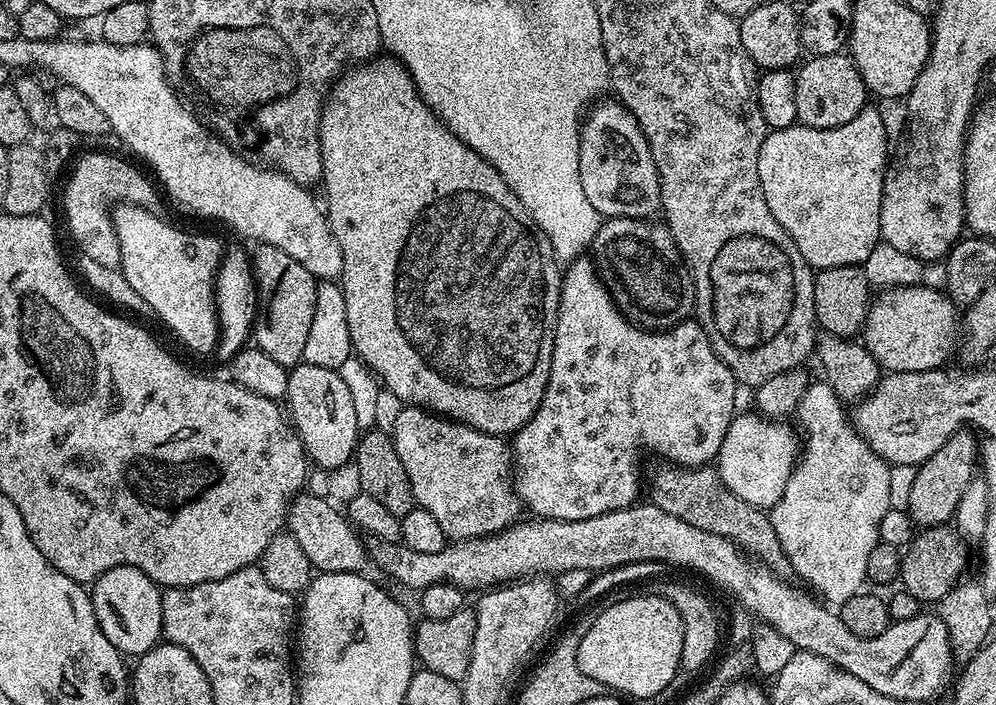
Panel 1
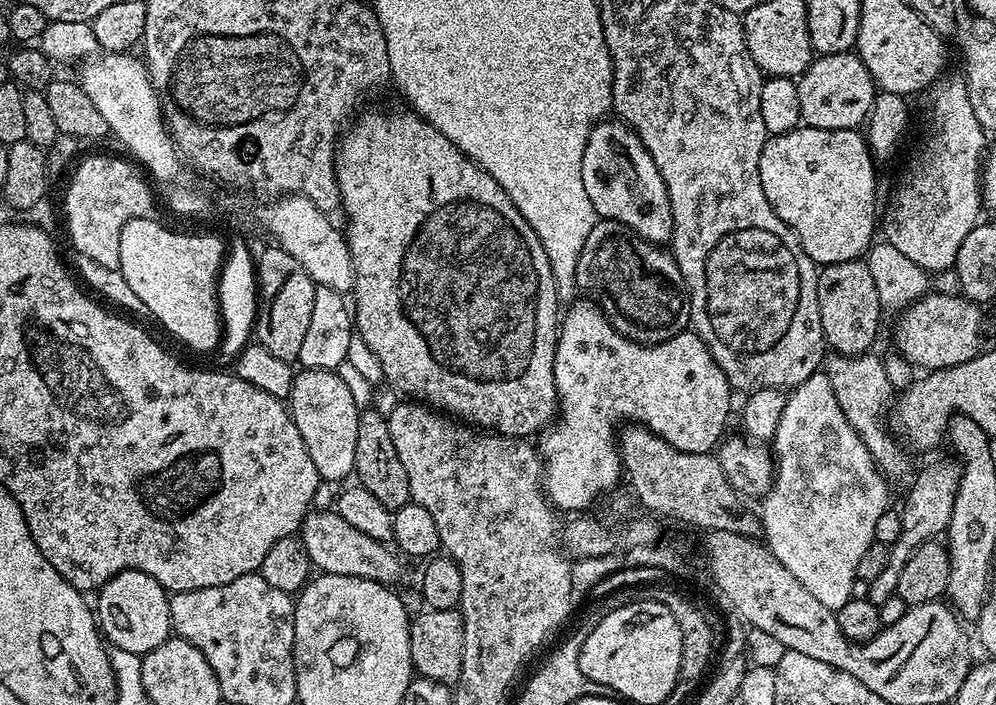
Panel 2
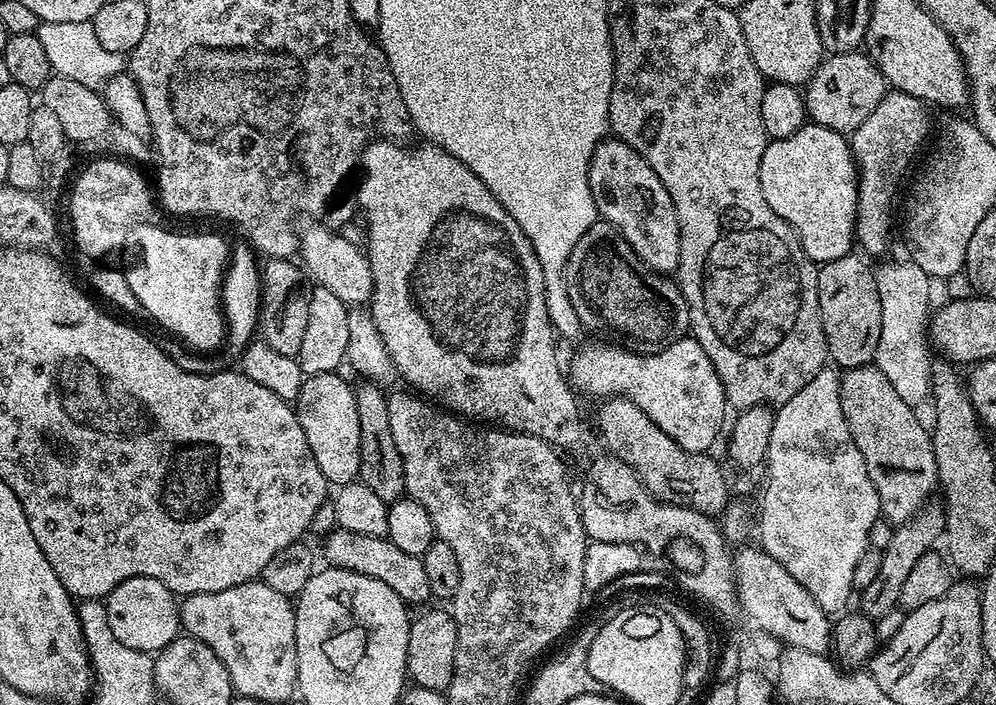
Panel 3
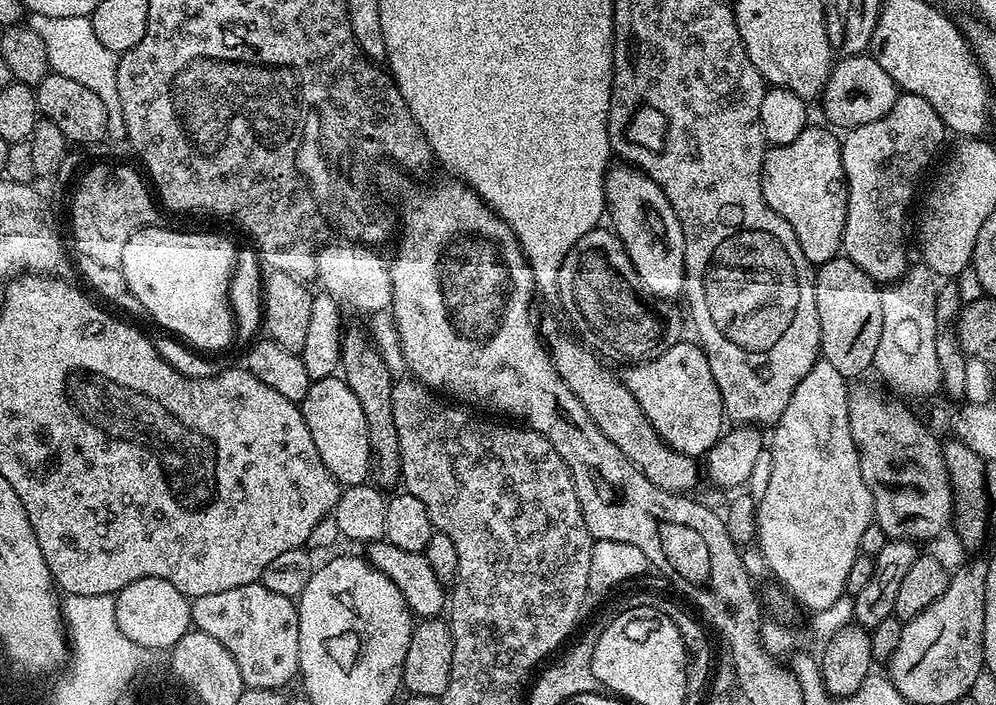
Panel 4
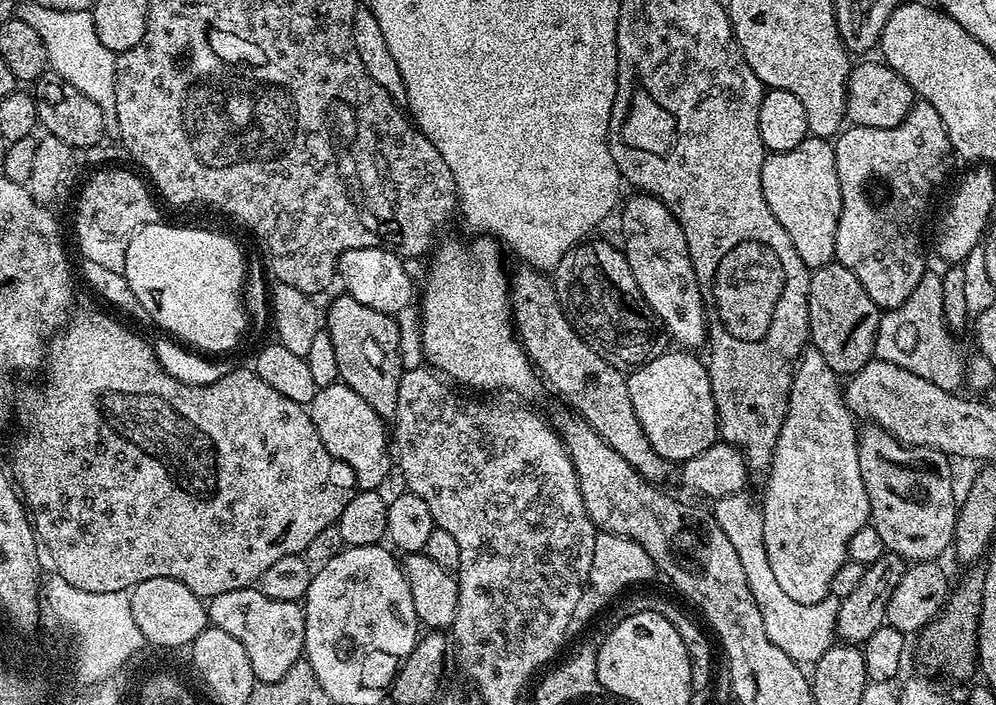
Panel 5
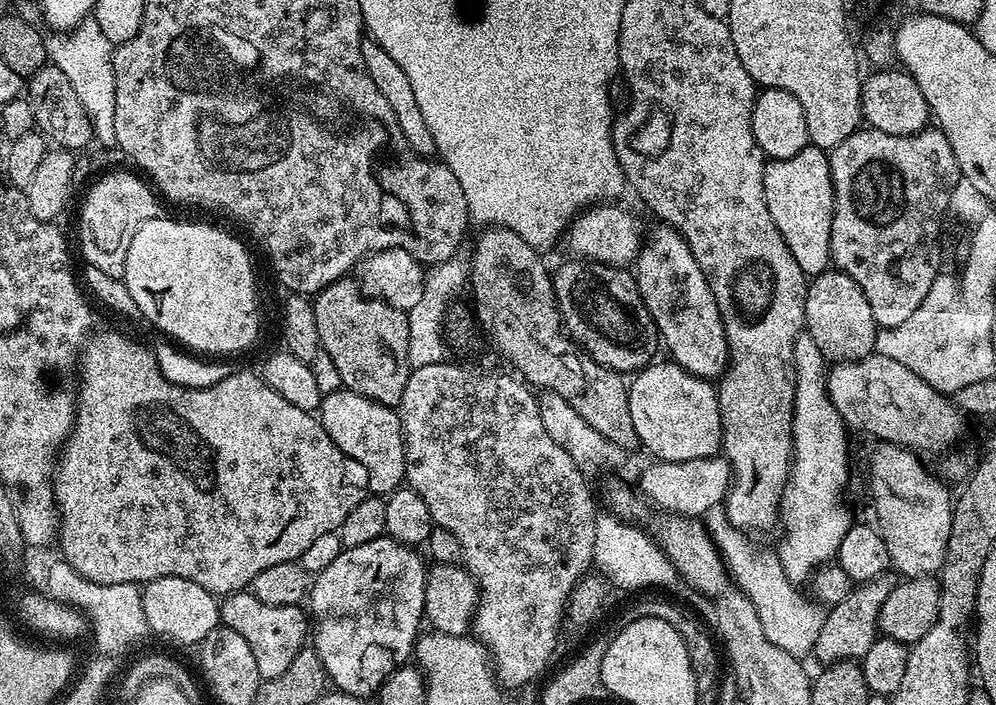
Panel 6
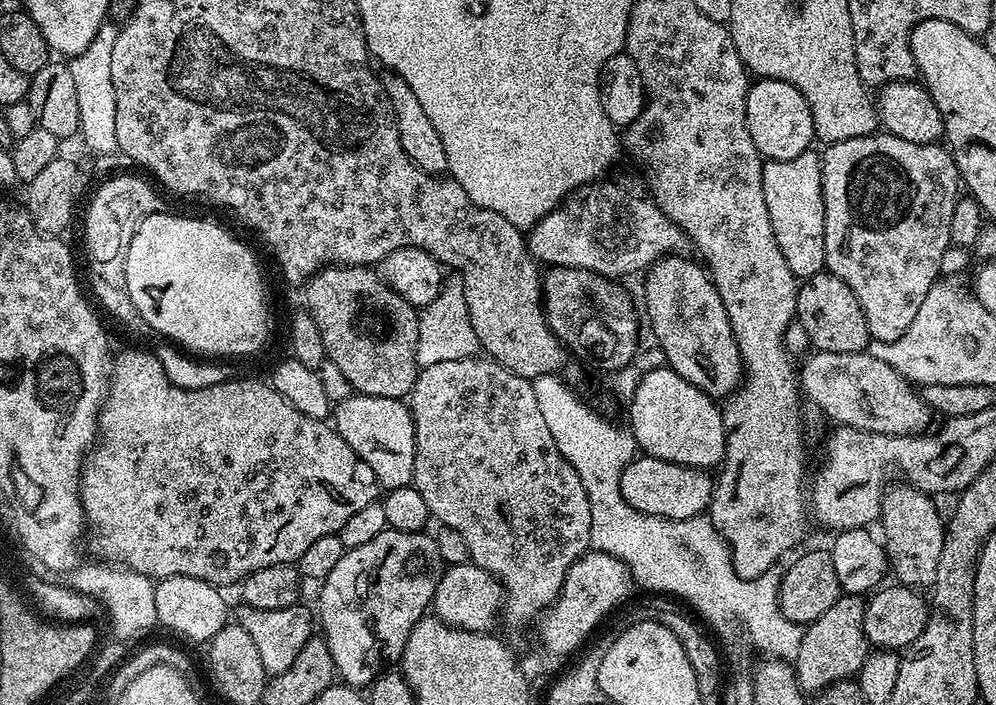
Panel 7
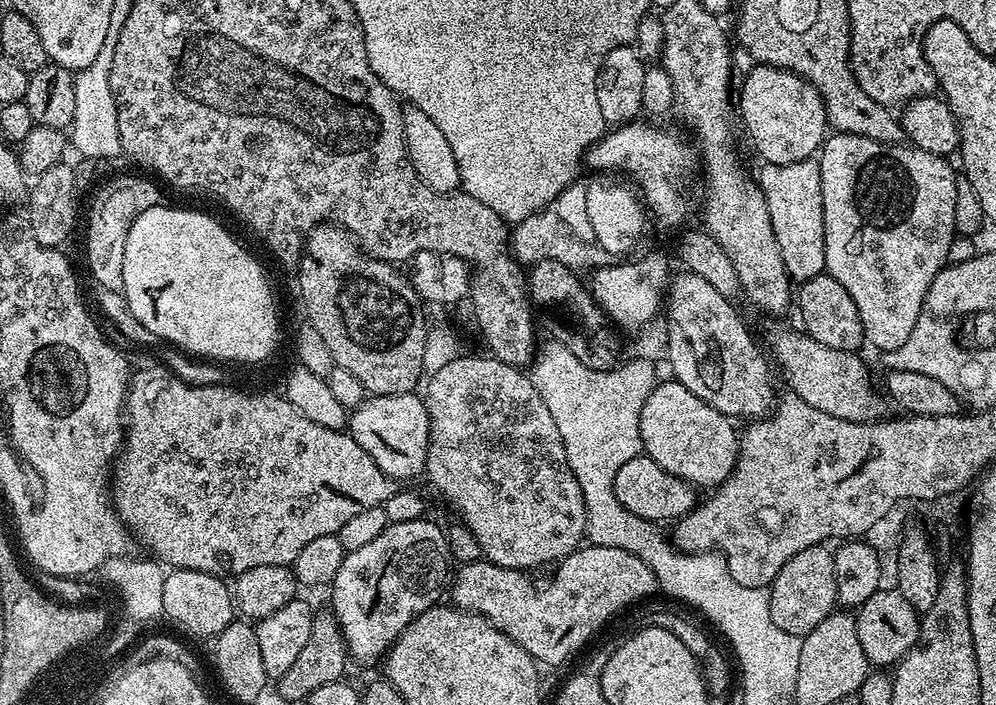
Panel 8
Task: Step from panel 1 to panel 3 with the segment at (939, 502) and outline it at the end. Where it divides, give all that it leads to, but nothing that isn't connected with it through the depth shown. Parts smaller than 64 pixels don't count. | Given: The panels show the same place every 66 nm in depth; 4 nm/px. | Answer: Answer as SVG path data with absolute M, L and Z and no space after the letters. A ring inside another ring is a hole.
M925 503L924 507L918 509L905 524L899 525L893 531L890 546L882 550L882 567L878 569L878 578L874 578L874 582L870 582L870 586L866 586L859 593L859 611L869 616L871 620L876 621L882 618L882 614L898 607L902 585L906 582L910 569L917 564L918 558L922 558L922 554L931 552L937 547L936 539L939 541L945 535L945 509L939 503L938 505L932 503Z

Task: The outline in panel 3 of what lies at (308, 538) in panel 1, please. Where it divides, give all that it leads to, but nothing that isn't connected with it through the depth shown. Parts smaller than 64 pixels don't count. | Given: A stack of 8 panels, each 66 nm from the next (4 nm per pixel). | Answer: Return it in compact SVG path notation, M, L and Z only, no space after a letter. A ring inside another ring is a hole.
M333 528L323 537L324 556L333 568L345 568L354 570L358 574L366 574L366 578L378 578L378 582L386 582L398 598L402 598L405 604L427 605L432 600L430 585L426 579L426 566L423 559L414 554L405 554L399 546L394 546L387 536L371 536L370 534L354 534L345 528Z

